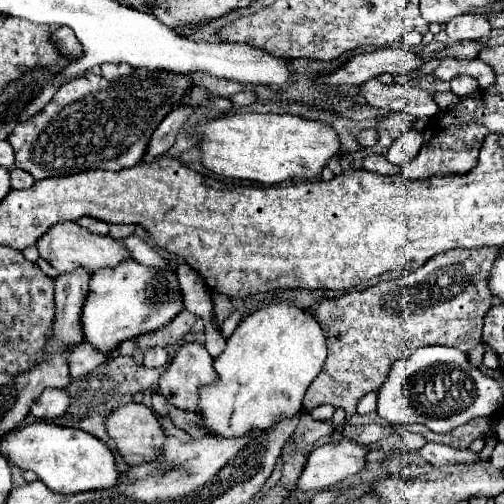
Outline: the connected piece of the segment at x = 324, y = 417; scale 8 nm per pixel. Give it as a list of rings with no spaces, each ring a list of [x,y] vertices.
[[[322,404],[322,406],[314,408],[314,410],[310,410],[310,414],[312,414],[312,418],[314,418],[314,420],[322,420],[322,422],[328,422],[328,420],[332,420],[332,414],[334,414],[334,406]]]

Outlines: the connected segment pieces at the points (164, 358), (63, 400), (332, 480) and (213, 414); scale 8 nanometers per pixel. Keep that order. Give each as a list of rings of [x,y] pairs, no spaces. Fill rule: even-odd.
[[[150,348],[144,352],[144,366],[148,368],[166,368],[170,364],[170,354],[166,348]]]
[[[46,388],[32,404],[30,414],[38,420],[54,420],[64,416],[72,406],[72,396],[64,388]]]
[[[344,438],[340,444],[314,448],[296,480],[296,490],[328,490],[364,468],[366,448]]]
[[[272,302],[272,304],[266,304],[264,308],[256,310],[254,314],[246,316],[246,318],[238,324],[238,328],[234,330],[234,334],[226,340],[226,348],[224,348],[224,352],[214,360],[214,368],[216,368],[220,380],[214,382],[214,384],[210,384],[210,386],[200,388],[200,416],[202,416],[202,424],[204,424],[204,428],[206,428],[208,432],[222,434],[222,436],[240,436],[240,434],[250,432],[252,428],[268,430],[268,428],[276,422],[278,416],[294,416],[294,414],[298,414],[300,408],[302,408],[302,398],[304,398],[308,386],[310,386],[312,380],[322,372],[324,360],[326,360],[326,356],[328,356],[326,352],[328,352],[328,344],[326,344],[326,336],[324,336],[322,326],[316,322],[316,318],[314,318],[308,310],[302,308],[300,304],[294,304],[294,302]]]

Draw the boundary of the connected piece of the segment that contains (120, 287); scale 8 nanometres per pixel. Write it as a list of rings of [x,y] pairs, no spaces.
[[[128,258],[128,260],[124,260],[124,264],[118,264],[116,268],[102,268],[90,276],[90,290],[84,300],[84,308],[82,308],[82,316],[80,316],[84,342],[92,344],[94,350],[100,352],[102,356],[106,356],[106,360],[108,360],[108,354],[118,350],[122,342],[148,334],[148,332],[154,332],[154,330],[160,330],[172,318],[176,318],[182,310],[184,310],[184,298],[180,292],[176,272],[172,272],[172,270],[156,272],[156,268],[148,268],[140,262],[136,262],[134,258]]]

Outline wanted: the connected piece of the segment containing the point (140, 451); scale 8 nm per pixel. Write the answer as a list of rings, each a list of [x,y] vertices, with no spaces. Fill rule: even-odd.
[[[122,404],[120,408],[116,408],[106,422],[106,430],[108,434],[116,440],[120,454],[124,456],[124,460],[132,466],[136,464],[144,464],[144,462],[152,462],[152,460],[160,460],[160,448],[164,448],[164,440],[168,438],[166,430],[160,426],[158,416],[152,408],[144,406],[144,404]]]

